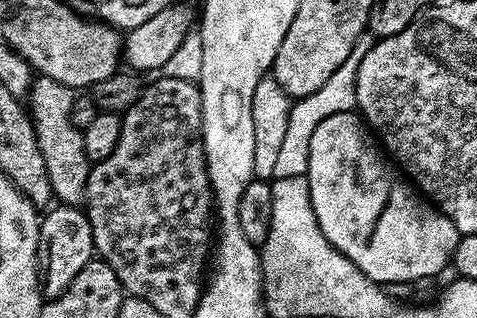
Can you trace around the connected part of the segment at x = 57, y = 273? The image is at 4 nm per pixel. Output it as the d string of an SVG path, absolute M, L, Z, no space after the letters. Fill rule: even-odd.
M59 203L57 207L51 207L41 217L42 225L38 243L38 286L42 289L43 297L46 298L64 294L64 290L72 286L72 278L76 278L76 274L80 274L80 270L84 270L84 266L88 266L88 262L96 256L92 226L85 211L81 207L63 203Z

